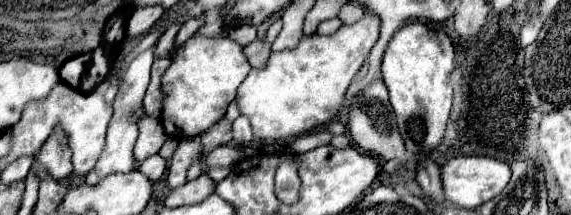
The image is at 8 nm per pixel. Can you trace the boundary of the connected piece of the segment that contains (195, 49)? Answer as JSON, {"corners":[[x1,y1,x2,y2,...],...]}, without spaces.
{"corners":[[194,34,182,50,174,52,172,66,162,78,162,90,166,92,162,108,162,126,168,136,182,140,204,134,210,126,220,122,226,114,228,104,236,98,236,90,248,76,250,64,238,46,230,38,204,38]]}

